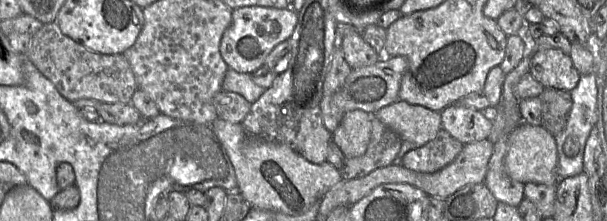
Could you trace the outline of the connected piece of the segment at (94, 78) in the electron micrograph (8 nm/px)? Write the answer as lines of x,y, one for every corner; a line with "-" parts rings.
56,22
44,24
32,36
26,56
70,102
95,99
105,103
129,104
137,89
135,75
123,53
102,54
91,51
64,35

